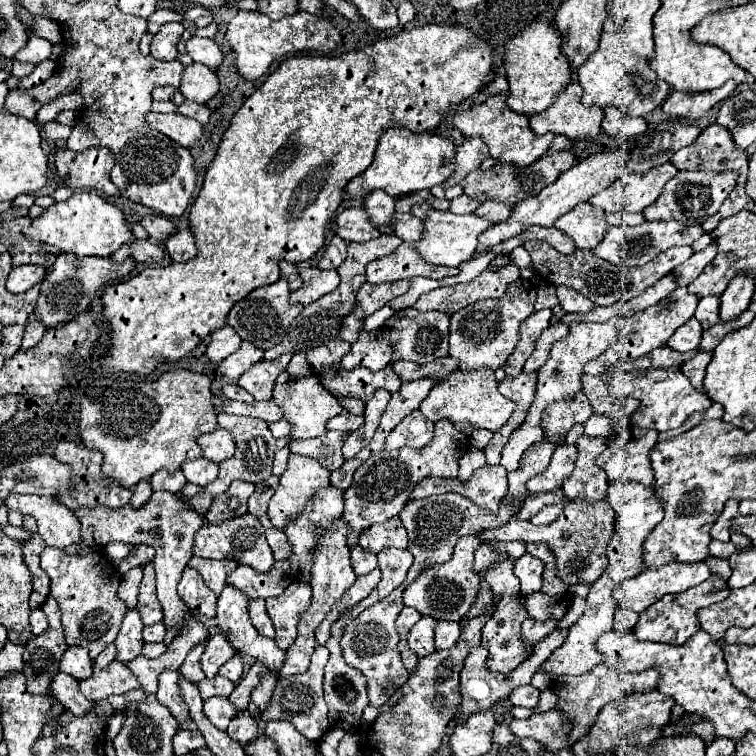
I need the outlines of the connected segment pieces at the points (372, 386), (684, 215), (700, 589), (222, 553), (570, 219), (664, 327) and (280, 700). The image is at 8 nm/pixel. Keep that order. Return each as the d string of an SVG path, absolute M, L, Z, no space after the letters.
M336 338L336 340L328 340L328 344L322 344L320 348L310 348L310 350L306 352L308 362L310 362L312 368L314 368L314 374L320 378L322 386L324 386L328 392L332 392L334 396L350 396L350 394L352 394L352 396L360 398L362 402L368 402L378 388L384 388L384 390L388 390L390 394L400 390L400 384L402 384L402 382L400 382L400 378L394 374L394 370L392 370L390 366L386 366L386 368L382 368L382 370L378 370L378 372L372 372L372 370L366 370L366 368L354 368L352 372L346 372L346 370L340 366L340 360L342 360L342 356L344 356L348 350L350 350L350 344Z
M698 170L698 172L678 172L664 188L654 204L650 204L642 214L646 220L678 220L682 224L702 226L712 214L718 212L722 202L734 190L738 174L732 170L714 172L714 170Z
M710 576L708 582L694 586L686 592L680 594L668 594L662 600L658 600L656 604L652 604L644 614L640 614L638 624L634 626L634 634L638 640L650 640L650 642L666 642L672 646L682 646L690 636L694 636L700 630L700 622L698 622L698 610L710 606L712 602L720 602L724 598L728 598L730 588L726 584L726 580L722 576Z
M252 514L234 518L234 520L226 520L222 524L206 524L196 532L192 550L196 556L202 558L230 558L236 560L238 564L246 564L258 572L268 572L272 568L274 556L272 550L268 548L266 536L264 536L264 528L260 524L260 520Z
M580 202L568 214L560 216L554 226L566 232L580 250L592 250L606 232L604 212L590 202Z
M678 286L676 292L672 292L672 296L666 298L666 302L658 302L658 304L654 304L642 312L628 316L618 326L618 340L608 346L608 352L604 352L596 360L590 360L588 364L584 364L584 372L586 374L604 374L606 366L614 366L622 358L640 358L640 356L652 352L654 348L664 346L668 342L668 338L694 316L696 306L698 306L698 298L692 296L684 286L682 288Z
M318 646L312 654L312 662L308 672L304 674L296 674L296 676L286 676L286 678L278 678L278 684L272 692L272 700L268 702L268 708L260 710L260 718L264 722L270 720L288 720L304 738L308 740L320 740L328 726L328 708L322 696L322 676L324 676L324 666L328 660L328 648L326 646Z

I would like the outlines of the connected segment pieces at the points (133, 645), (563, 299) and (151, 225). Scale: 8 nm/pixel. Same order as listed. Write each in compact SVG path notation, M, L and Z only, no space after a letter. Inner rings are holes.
M136 608L128 610L122 620L122 628L118 632L118 638L116 638L116 648L118 648L116 660L128 662L140 654L140 650L144 646L142 628L144 628L144 624L140 620L140 612Z
M556 286L556 296L558 296L564 312L584 314L594 308L594 304L586 296L582 296L580 292L576 292L574 288L568 288L568 286Z
M148 214L148 216L144 216L144 218L140 220L140 224L142 224L144 230L148 232L148 236L154 238L154 240L158 240L158 242L164 242L170 234L176 232L176 226L174 226L168 218L158 216L158 214Z

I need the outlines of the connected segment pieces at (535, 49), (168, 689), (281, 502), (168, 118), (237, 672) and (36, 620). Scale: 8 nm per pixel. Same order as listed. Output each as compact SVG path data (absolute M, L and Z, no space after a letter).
M532 22L520 34L516 34L506 44L504 68L510 84L506 104L510 110L526 116L544 112L572 80L568 56L562 52L562 36L550 22Z
M166 670L166 672L160 674L156 698L162 706L166 706L170 710L170 714L178 720L178 724L190 722L188 704L182 700L182 694L180 694L180 688L178 688L178 672Z
M290 454L288 468L280 476L280 486L268 504L268 516L276 528L284 528L290 518L298 516L314 496L314 492L322 486L330 484L330 472L320 466L316 460Z
M150 112L146 118L146 124L150 128L156 128L158 132L162 132L164 136L172 138L174 142L178 142L184 148L190 148L202 136L202 124L192 118L184 118L180 114Z
M238 654L232 656L232 658L220 668L218 674L220 674L220 676L226 676L230 682L238 682L238 680L242 678L242 660L240 660L240 656L238 656Z
M40 608L32 610L32 614L30 614L30 626L32 626L32 632L34 632L34 636L38 636L38 634L44 634L44 632L48 630L46 616L44 616L44 612L42 612Z

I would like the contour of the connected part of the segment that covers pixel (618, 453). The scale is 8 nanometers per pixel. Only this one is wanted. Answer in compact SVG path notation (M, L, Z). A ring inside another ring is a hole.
M634 428L626 442L612 442L596 460L606 470L608 480L632 480L646 486L654 484L654 470L648 452L658 442L656 430Z

